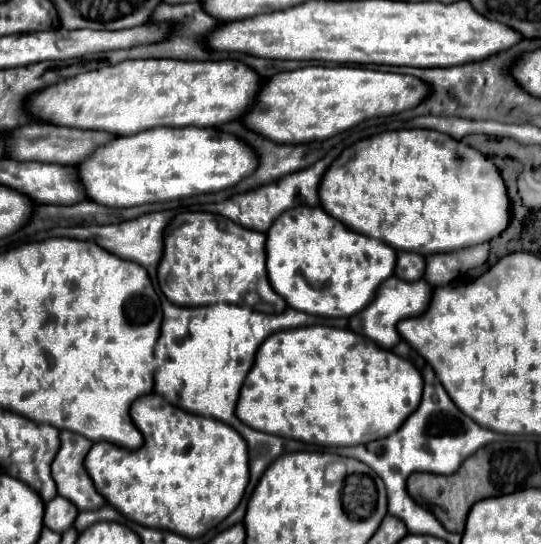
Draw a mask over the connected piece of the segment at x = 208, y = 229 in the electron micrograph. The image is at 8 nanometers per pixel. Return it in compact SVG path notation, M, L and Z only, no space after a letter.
M181 212L165 230L165 254L157 268L159 288L169 302L177 306L199 306L199 304L245 304L257 312L283 312L285 300L273 292L265 276L265 234L247 230L229 218L209 212Z

